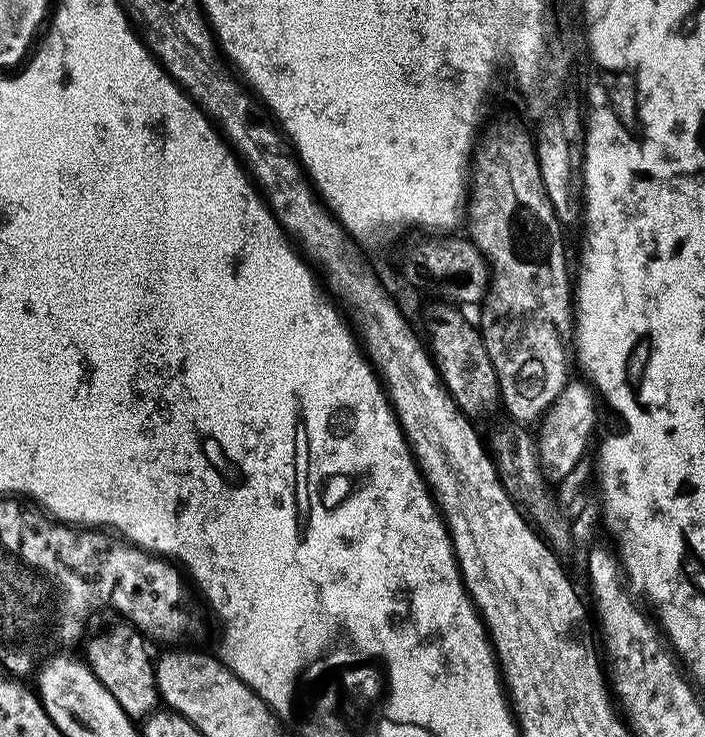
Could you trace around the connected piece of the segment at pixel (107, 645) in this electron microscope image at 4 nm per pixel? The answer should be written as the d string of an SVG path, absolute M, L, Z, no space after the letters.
M118 620L118 623L112 625L108 631L98 632L91 636L87 637L84 644L84 647L86 646L84 658L92 668L93 674L102 683L102 686L109 690L110 694L114 695L122 710L126 710L128 716L133 720L142 720L150 716L159 707L160 697L155 678L155 665L152 656L150 658L148 654L143 633L138 631L131 621Z

